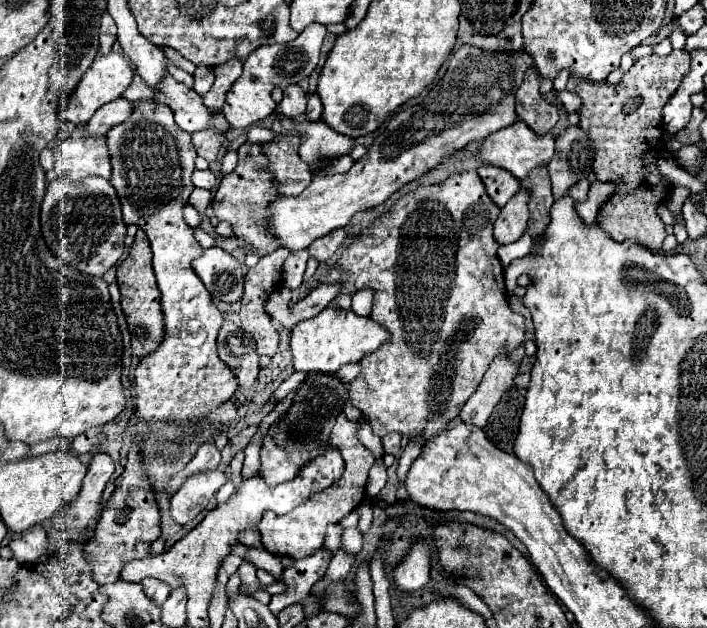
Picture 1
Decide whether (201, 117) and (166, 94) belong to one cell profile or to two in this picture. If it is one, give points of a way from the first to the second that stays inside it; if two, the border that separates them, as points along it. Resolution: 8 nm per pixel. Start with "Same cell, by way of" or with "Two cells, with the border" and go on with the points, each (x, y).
Same cell, by way of (185, 105)

